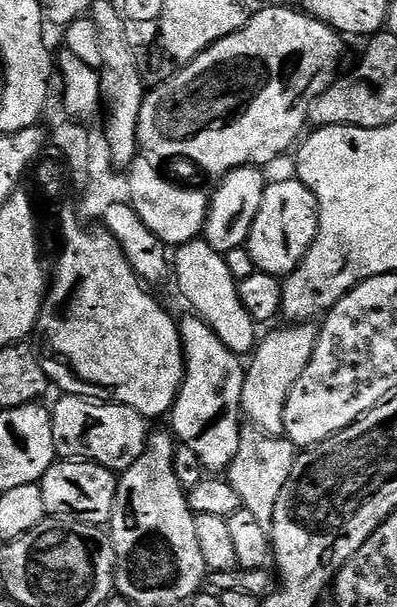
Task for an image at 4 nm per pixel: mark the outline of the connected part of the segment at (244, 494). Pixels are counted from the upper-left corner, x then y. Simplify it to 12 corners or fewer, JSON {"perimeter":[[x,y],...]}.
{"perimeter":[[247,427],[225,480],[270,530],[297,456],[286,437]]}

